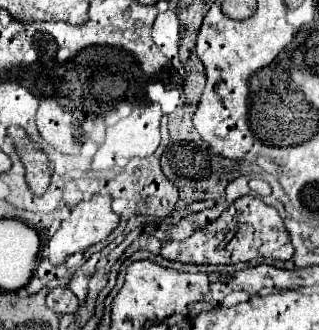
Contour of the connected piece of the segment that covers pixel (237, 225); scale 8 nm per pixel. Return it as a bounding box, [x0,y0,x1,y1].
[158,196,294,264]

